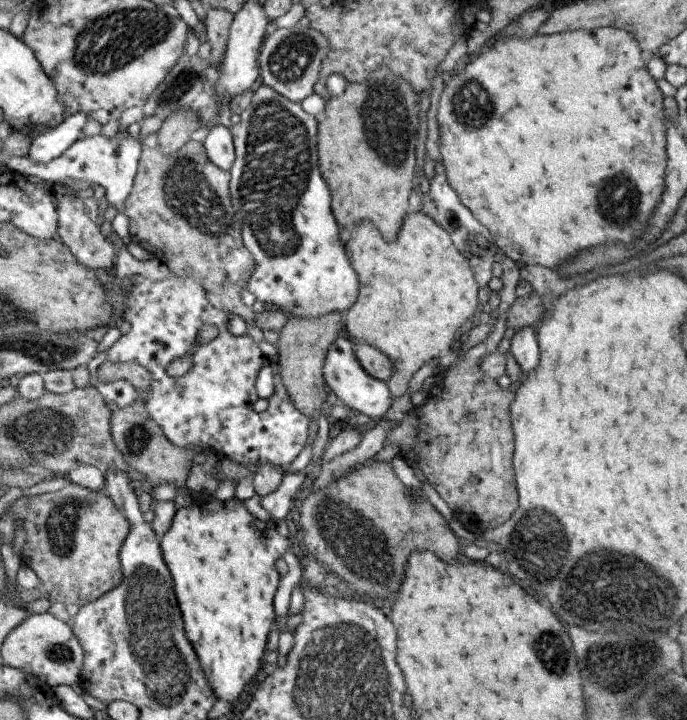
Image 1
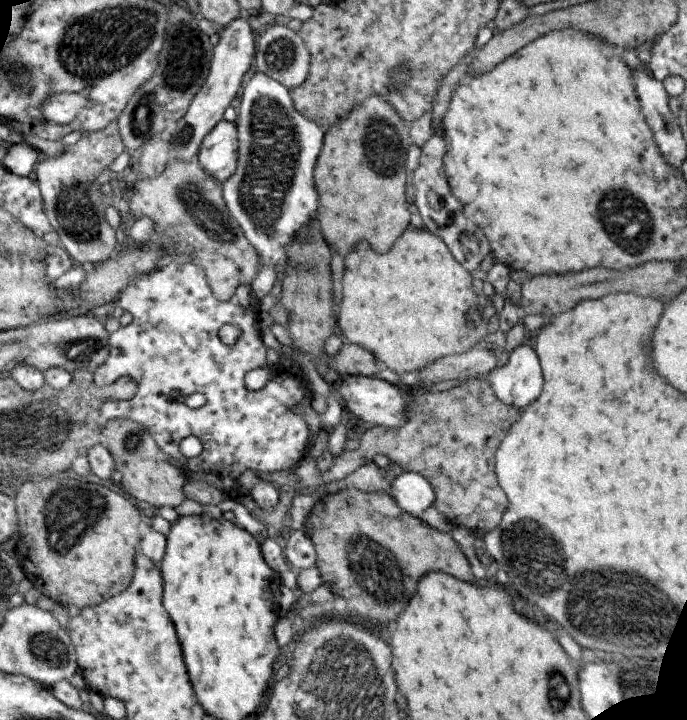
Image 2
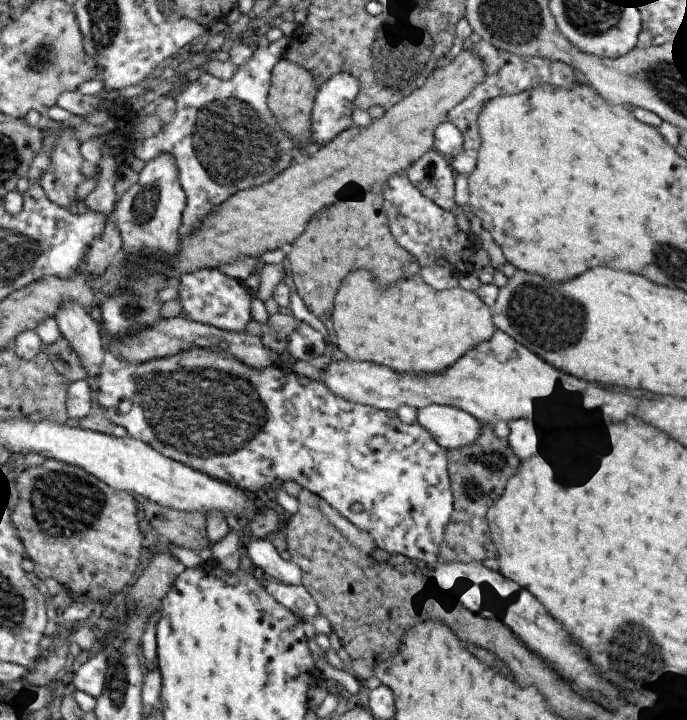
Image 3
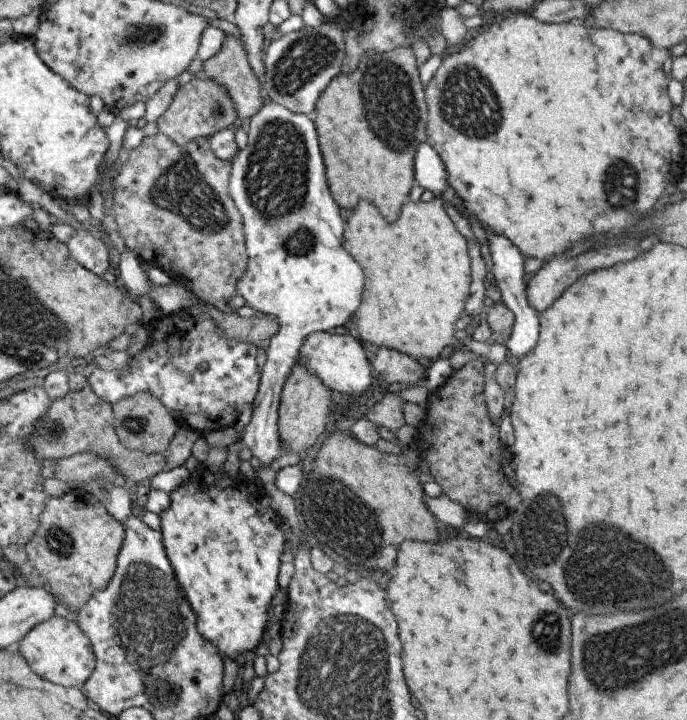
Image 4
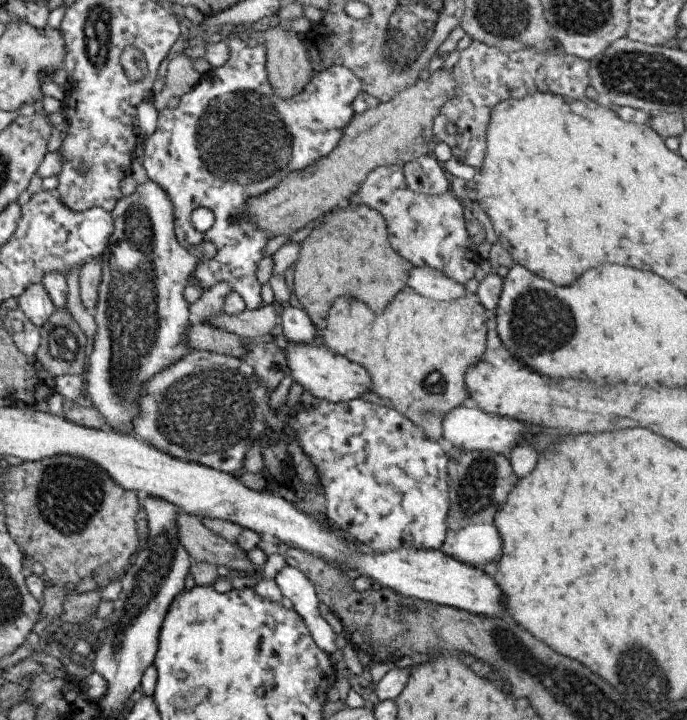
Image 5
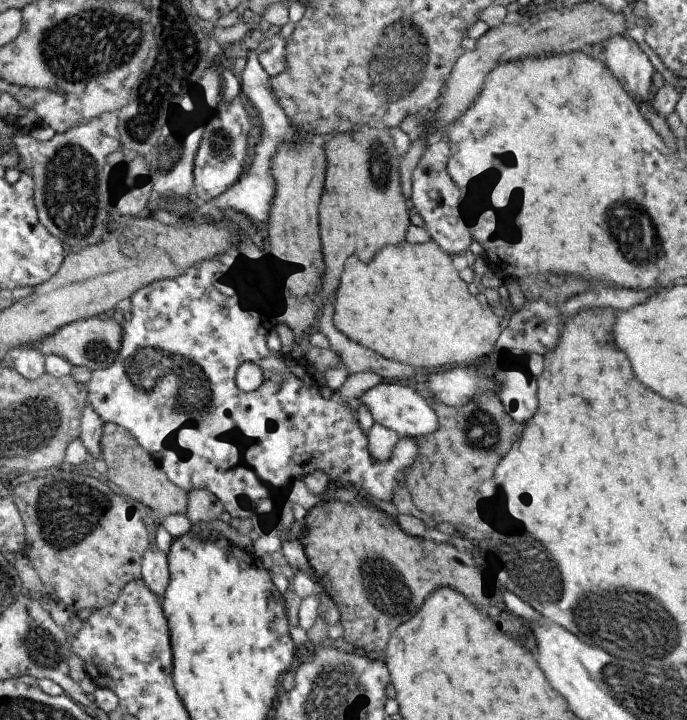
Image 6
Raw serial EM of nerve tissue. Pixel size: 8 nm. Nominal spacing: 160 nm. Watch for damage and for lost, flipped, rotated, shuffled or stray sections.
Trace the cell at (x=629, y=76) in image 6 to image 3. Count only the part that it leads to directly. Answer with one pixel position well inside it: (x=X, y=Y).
(x=594, y=14)

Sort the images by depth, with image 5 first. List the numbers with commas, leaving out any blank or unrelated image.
5, 3, 6, 2, 1, 4

